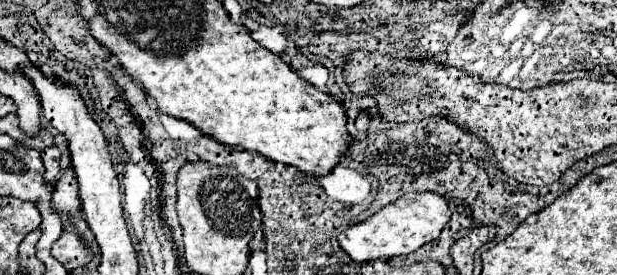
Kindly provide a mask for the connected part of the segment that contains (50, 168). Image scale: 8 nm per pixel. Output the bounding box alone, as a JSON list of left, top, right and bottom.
[41,145,61,183]

